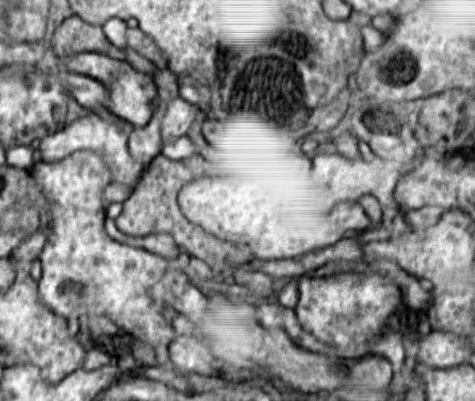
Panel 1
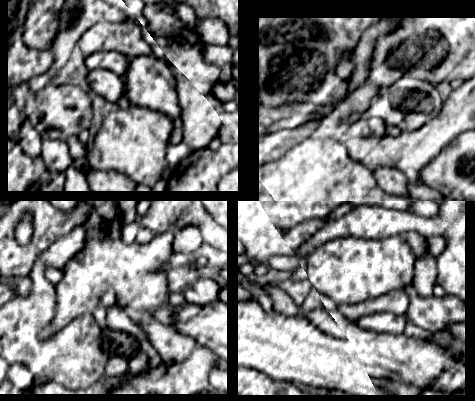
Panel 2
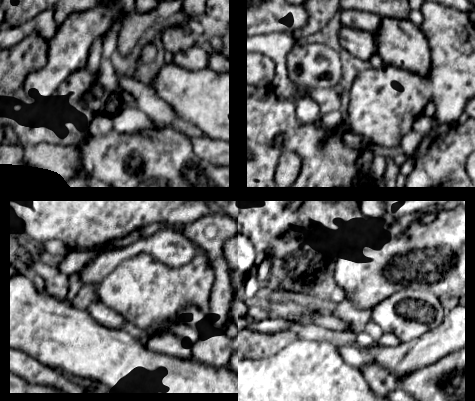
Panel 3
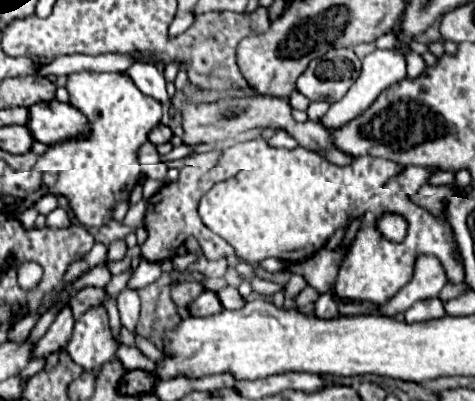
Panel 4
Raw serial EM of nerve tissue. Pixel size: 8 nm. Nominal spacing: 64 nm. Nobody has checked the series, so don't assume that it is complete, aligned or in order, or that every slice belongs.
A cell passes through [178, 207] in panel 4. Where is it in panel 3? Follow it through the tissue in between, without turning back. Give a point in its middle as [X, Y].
[440, 165]

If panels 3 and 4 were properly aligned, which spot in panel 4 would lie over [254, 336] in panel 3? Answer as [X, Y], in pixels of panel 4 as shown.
[193, 155]

